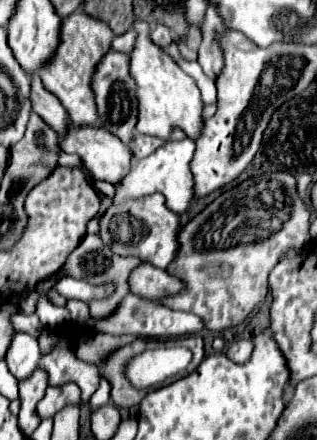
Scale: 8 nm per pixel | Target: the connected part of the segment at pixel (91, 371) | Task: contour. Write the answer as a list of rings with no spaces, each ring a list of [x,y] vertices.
[[[72,325],[66,327],[64,341],[50,353],[40,359],[40,369],[48,375],[48,385],[58,387],[62,383],[76,383],[82,389],[82,403],[88,403],[92,393],[98,389],[100,375],[98,367],[84,363],[74,355],[72,349]]]

